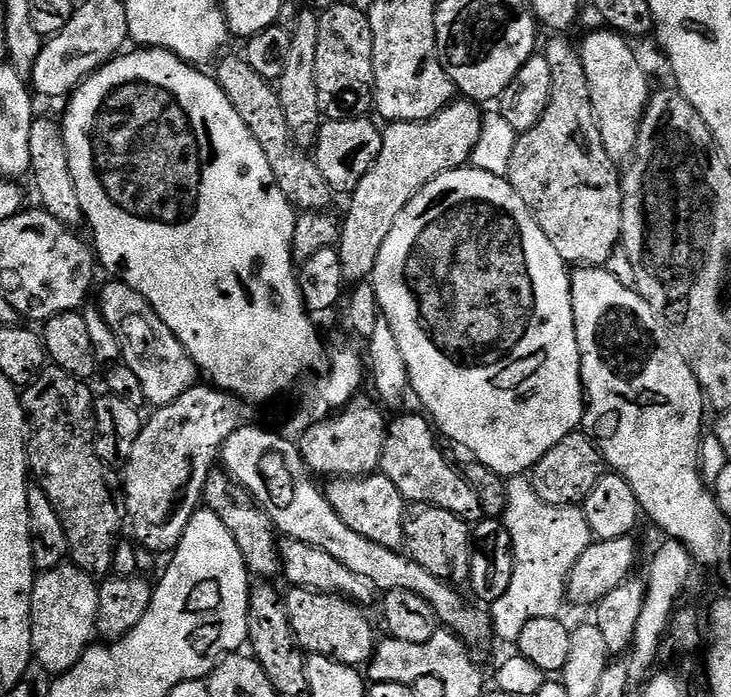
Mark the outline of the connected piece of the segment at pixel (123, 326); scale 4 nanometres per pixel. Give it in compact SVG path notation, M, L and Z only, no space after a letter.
M119 282L108 283L112 284L101 290L99 303L112 304L110 320L120 337L122 363L134 370L134 374L138 374L138 382L142 382L142 390L146 390L148 404L169 404L182 398L186 390L197 387L198 369L195 362L182 346L182 342L178 342L170 326L166 326L166 322L158 318L150 302L146 302L146 298L142 298L142 294L138 294L130 286Z

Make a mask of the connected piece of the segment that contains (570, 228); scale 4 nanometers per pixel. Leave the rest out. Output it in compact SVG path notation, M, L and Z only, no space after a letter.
M564 34L551 37L548 45L543 45L542 55L550 65L550 102L546 114L529 132L519 133L514 154L510 158L507 179L518 190L518 198L526 202L532 217L542 226L542 234L550 238L550 246L569 266L604 266L610 254L620 244L622 230L622 190L621 173L617 161L606 154L602 146L602 134L596 125L594 106L590 102L590 82L586 82L586 66L582 66L580 49L568 41Z

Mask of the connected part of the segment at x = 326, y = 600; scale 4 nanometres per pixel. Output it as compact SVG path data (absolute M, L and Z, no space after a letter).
M310 588L291 589L292 593L287 593L286 603L288 605L288 617L292 633L296 635L296 642L304 649L305 653L315 654L317 656L329 656L343 664L353 666L367 665L372 658L372 651L375 650L378 643L378 635L372 629L372 624L368 621L368 616L363 607L356 601L348 599L343 594L333 594L330 592L314 592Z

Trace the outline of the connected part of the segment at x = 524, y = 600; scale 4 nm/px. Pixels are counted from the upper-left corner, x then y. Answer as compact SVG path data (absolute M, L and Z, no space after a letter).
M527 475L512 476L507 481L507 510L502 519L511 535L514 571L506 594L490 606L490 615L495 637L512 644L527 622L540 617L558 618L562 614L569 572L594 537L581 507L554 507L544 503Z

